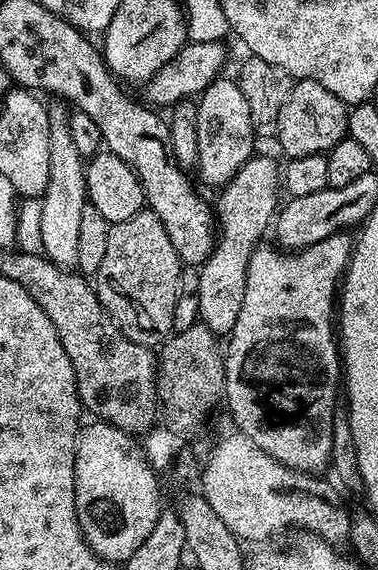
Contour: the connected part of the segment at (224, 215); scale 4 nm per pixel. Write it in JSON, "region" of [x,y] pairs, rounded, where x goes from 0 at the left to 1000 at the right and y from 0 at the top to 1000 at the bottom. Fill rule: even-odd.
{"region":[[[669,270],[667,277],[619,304],[619,311],[579,337],[582,351],[566,356],[566,375],[577,386],[577,418],[561,435],[556,451],[545,460],[526,463],[524,474],[524,542],[529,544],[526,565],[542,567],[574,591],[601,591],[619,577],[619,563],[630,563],[630,549],[640,544],[640,521],[651,521],[651,472],[667,442],[677,439],[698,404],[712,404],[725,379],[735,370],[730,356],[730,328],[743,326],[746,300],[709,272]]]}

